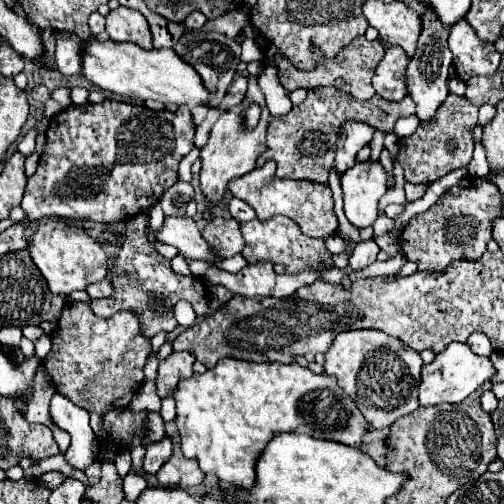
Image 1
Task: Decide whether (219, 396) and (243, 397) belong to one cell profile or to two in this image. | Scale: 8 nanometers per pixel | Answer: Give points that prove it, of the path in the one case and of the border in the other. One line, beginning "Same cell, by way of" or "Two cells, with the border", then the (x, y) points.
Same cell, by way of (227, 397)

